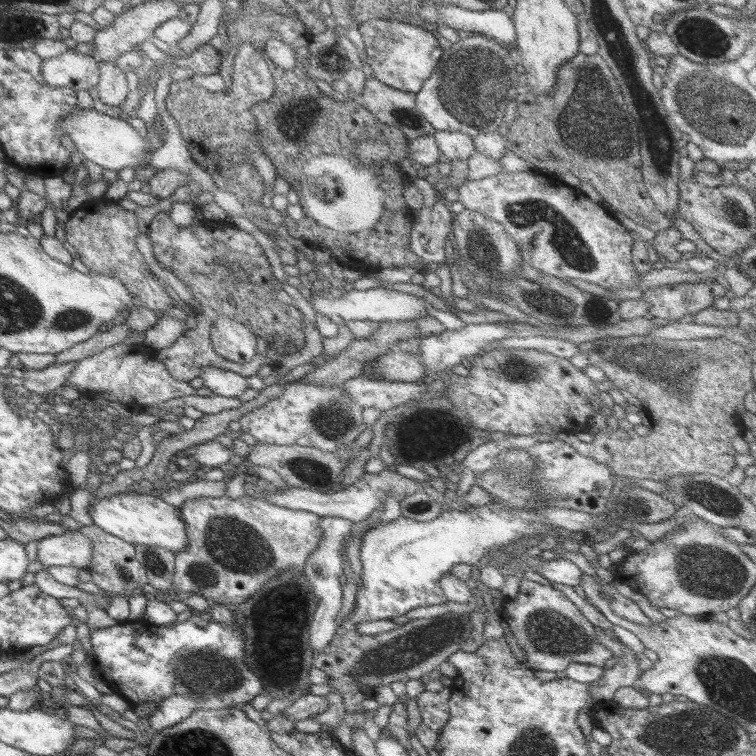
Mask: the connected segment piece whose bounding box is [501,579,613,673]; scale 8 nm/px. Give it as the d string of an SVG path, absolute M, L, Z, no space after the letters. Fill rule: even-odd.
M522 579L519 588L515 600L505 599L501 614L526 654L529 669L557 673L574 662L603 668L606 661L613 658L613 654L599 644L594 626L559 589L528 579Z

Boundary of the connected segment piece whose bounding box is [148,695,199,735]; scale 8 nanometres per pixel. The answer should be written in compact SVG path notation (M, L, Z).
M176 695L162 699L158 709L148 717L150 734L156 734L182 722L198 709L199 702L189 696Z

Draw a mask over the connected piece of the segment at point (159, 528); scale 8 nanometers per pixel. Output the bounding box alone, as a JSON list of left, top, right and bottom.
[89,491,187,554]

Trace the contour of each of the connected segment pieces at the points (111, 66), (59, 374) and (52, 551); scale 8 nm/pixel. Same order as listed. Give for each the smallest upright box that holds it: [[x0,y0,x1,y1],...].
[[98,60,128,106],[20,363,74,394],[37,530,92,568]]

